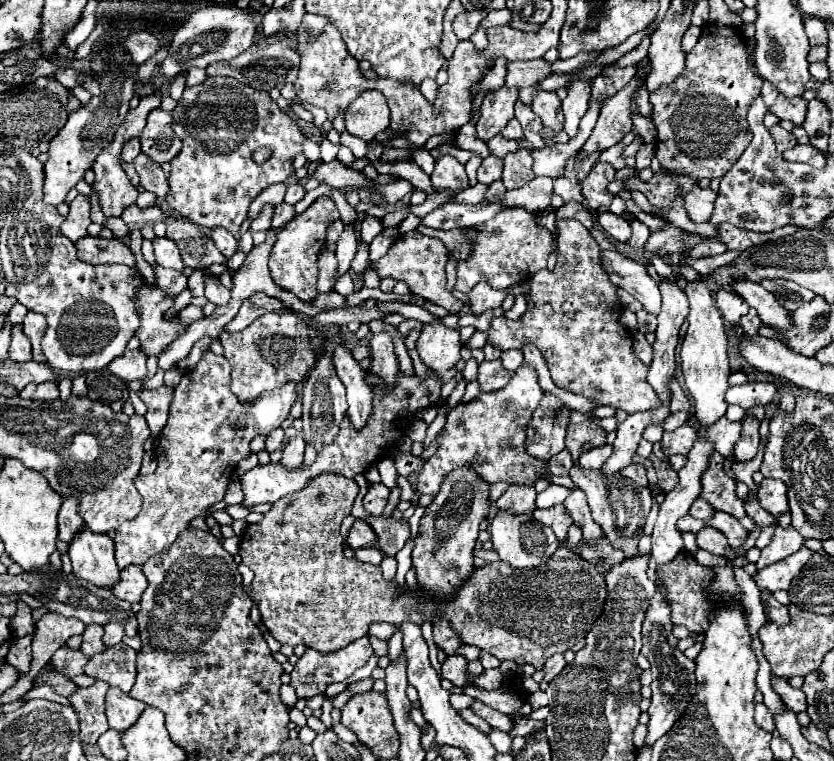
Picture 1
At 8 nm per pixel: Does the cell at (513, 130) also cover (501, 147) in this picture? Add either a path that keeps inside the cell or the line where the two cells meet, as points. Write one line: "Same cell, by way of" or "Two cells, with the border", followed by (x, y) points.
Two cells, with the border (501, 134), (505, 138), (519, 141), (521, 144)

